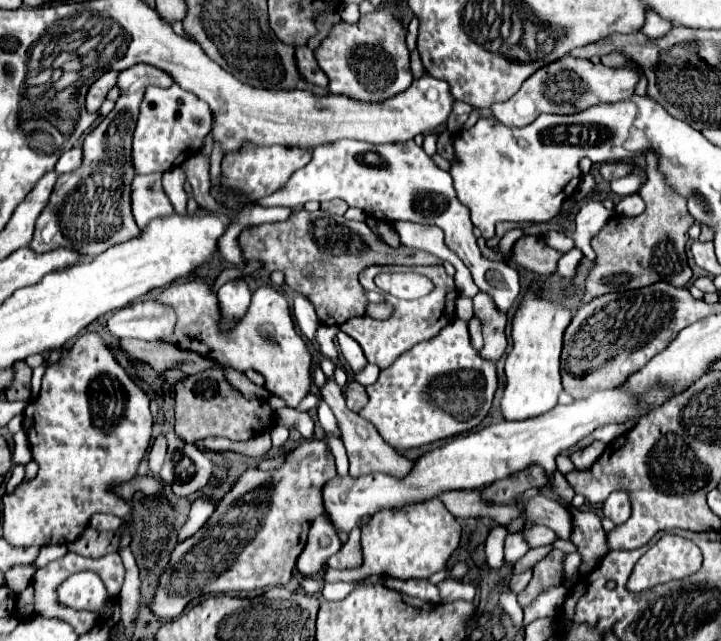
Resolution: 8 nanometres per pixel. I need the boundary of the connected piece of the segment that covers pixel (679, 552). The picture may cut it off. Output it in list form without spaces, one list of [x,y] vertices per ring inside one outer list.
[[[663,535],[635,565],[627,582],[627,589],[635,594],[657,586],[658,583],[665,583],[671,579],[681,579],[691,573],[695,573],[701,567],[701,551],[695,543],[689,539],[677,537],[677,535]]]

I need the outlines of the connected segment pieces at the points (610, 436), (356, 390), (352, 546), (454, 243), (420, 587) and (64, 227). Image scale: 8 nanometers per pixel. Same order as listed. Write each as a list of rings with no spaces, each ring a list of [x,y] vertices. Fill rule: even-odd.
[[[601,427],[601,431],[593,431],[593,435],[591,435],[589,439],[585,439],[585,443],[579,443],[577,447],[573,447],[573,451],[583,449],[585,445],[589,445],[589,443],[593,443],[593,441],[597,441],[597,439],[601,439],[603,443],[611,443],[613,439],[617,439],[617,437],[623,435],[623,433],[627,433],[627,431],[617,431],[617,427]]]
[[[357,381],[349,383],[349,387],[347,387],[347,391],[345,391],[345,401],[347,401],[347,407],[349,407],[351,411],[359,413],[359,411],[365,407],[365,403],[369,401],[365,387],[359,385]]]
[[[355,527],[349,533],[349,541],[335,555],[331,555],[325,561],[325,567],[333,567],[333,569],[353,569],[353,567],[359,567],[361,565],[361,545],[359,545],[359,539],[361,539],[361,533]]]
[[[341,139],[341,143],[333,143],[333,147],[315,147],[311,155],[311,161],[303,169],[295,171],[287,185],[283,185],[273,195],[259,199],[257,205],[283,205],[297,209],[307,201],[321,203],[343,199],[349,207],[359,207],[379,221],[413,221],[437,225],[445,231],[445,243],[449,249],[453,249],[471,271],[475,284],[493,297],[501,311],[509,311],[509,307],[517,301],[521,291],[517,271],[506,262],[483,257],[473,235],[469,209],[457,199],[451,175],[441,171],[415,141],[373,145]]]
[[[385,577],[385,587],[395,589],[395,591],[417,597],[427,603],[436,605],[440,602],[439,589],[433,583],[429,583],[427,579],[393,579],[393,577]]]
[[[137,65],[119,73],[117,87],[121,89],[121,95],[115,103],[115,109],[85,137],[83,165],[77,171],[57,179],[51,199],[37,219],[35,235],[31,241],[33,251],[73,247],[75,251],[83,249],[87,255],[97,255],[113,245],[133,239],[133,235],[139,235],[139,227],[129,207],[129,183],[135,177],[133,165],[129,163],[131,133],[147,87],[171,87],[171,83],[173,81],[169,75],[163,75],[163,71],[157,71],[151,65]],[[51,213],[55,213],[55,221]]]

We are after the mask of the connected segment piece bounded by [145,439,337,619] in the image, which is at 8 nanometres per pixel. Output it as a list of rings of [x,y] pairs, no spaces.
[[[319,439],[303,441],[287,457],[285,465],[277,471],[247,469],[217,505],[211,519],[193,537],[189,537],[187,541],[179,543],[177,549],[173,549],[169,563],[159,577],[155,595],[145,599],[149,611],[161,619],[175,619],[185,611],[189,601],[201,595],[287,585],[293,579],[293,567],[297,563],[297,557],[305,549],[311,523],[323,513],[323,485],[335,475],[335,459],[331,453],[327,453],[325,443]]]

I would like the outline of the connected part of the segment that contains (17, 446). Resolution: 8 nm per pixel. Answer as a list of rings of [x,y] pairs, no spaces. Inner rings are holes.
[[[20,430],[13,436],[14,449],[12,452],[13,466],[27,465],[32,460],[32,453],[25,431]]]

